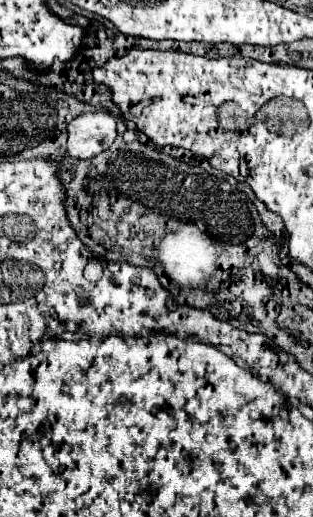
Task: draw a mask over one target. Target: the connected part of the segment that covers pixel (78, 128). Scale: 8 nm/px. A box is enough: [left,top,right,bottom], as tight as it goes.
[67,113,116,159]

